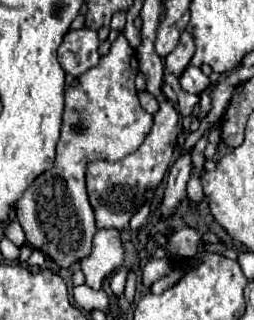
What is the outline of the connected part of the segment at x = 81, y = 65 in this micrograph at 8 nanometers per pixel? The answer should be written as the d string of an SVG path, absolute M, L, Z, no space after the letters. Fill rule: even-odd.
M87 27L69 31L59 47L59 63L69 75L79 77L81 73L97 67L101 59L97 49L99 49L97 31Z

